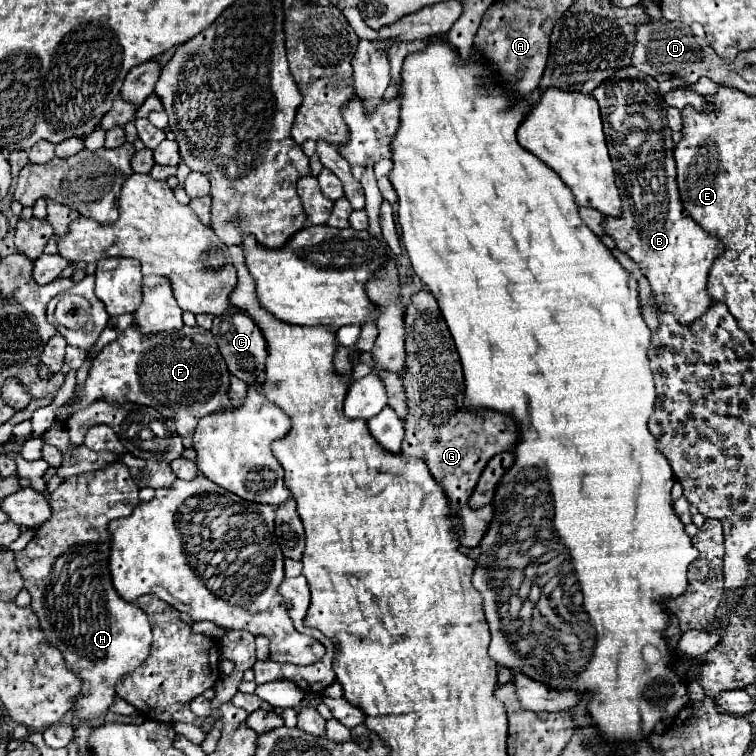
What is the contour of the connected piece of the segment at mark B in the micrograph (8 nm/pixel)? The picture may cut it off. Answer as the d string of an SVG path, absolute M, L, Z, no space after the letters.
M632 65L602 81L592 95L602 111L608 151L622 199L622 215L604 217L602 229L616 241L622 253L640 265L642 275L652 285L660 313L670 313L680 325L690 325L712 305L710 297L706 297L706 281L712 263L724 249L716 237L710 237L698 223L690 221L678 201L672 157L674 141L666 125L668 105L662 101L658 83L638 73Z

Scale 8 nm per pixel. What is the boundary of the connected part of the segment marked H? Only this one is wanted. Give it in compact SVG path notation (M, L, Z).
M122 461L108 463L100 471L90 471L84 475L74 475L62 481L62 485L50 493L52 519L36 529L32 541L14 555L16 569L24 579L24 589L32 595L32 611L40 621L40 629L46 635L46 641L62 649L66 667L80 677L82 689L74 697L72 713L78 721L92 721L104 715L116 699L116 685L138 669L152 651L152 627L148 615L130 601L124 601L110 577L110 545L112 535L108 531L108 523L118 517L126 517L140 503L140 489L130 477L126 465Z

